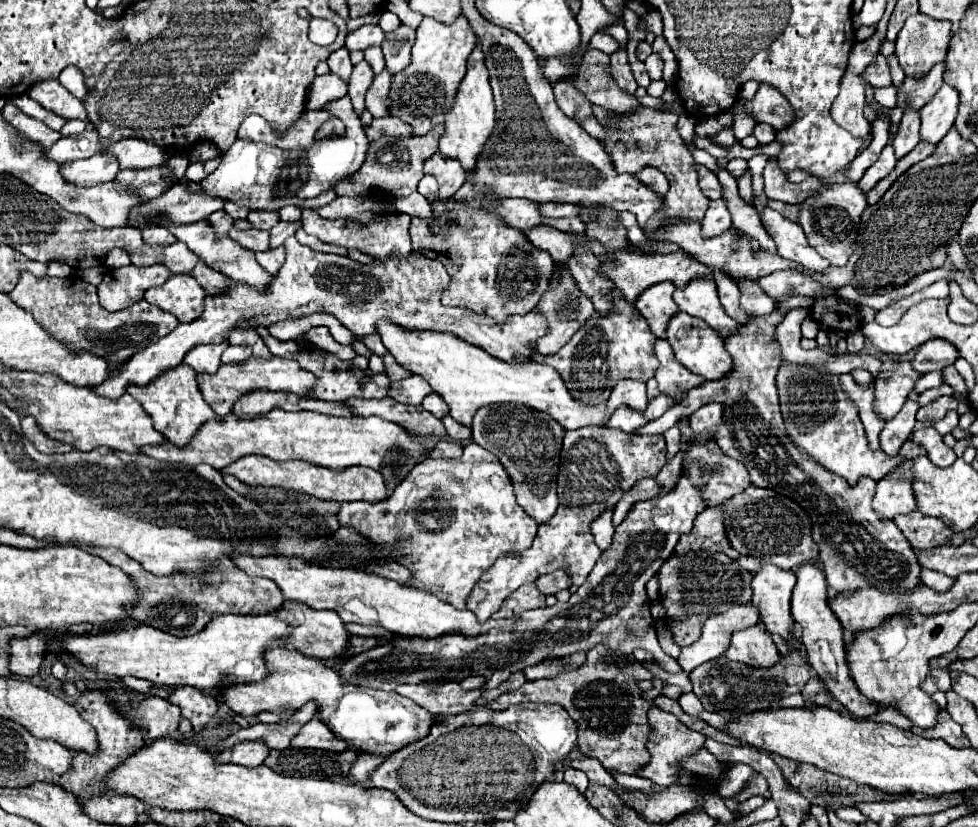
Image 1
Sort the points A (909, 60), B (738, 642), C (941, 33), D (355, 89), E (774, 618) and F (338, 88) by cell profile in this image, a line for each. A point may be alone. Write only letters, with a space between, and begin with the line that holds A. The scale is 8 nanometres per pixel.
A C
B
D
E
F

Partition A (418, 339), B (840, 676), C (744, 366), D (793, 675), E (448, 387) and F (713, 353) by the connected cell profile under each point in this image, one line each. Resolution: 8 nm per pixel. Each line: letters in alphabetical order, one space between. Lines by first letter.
A E
B
C
D
F

